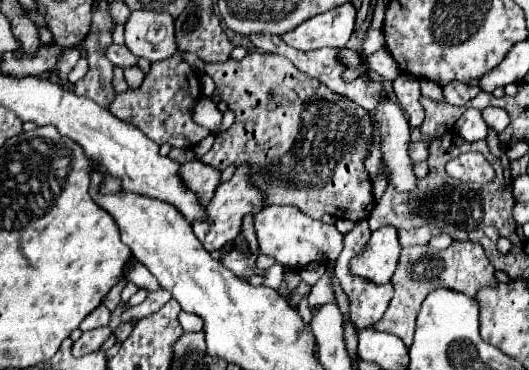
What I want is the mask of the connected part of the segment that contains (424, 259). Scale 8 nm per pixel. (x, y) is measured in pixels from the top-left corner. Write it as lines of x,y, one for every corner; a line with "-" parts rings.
452,242
446,250
424,250
420,246
404,248
400,254
400,288
394,290
394,298
382,316
374,324
374,328
380,328
380,332
396,334
406,346
412,344
416,316
420,312
422,300
428,296
428,292
436,288
450,288
462,294
468,294
470,298
476,296
476,292
482,286
496,284
494,278
494,266
486,258
484,250
476,242

